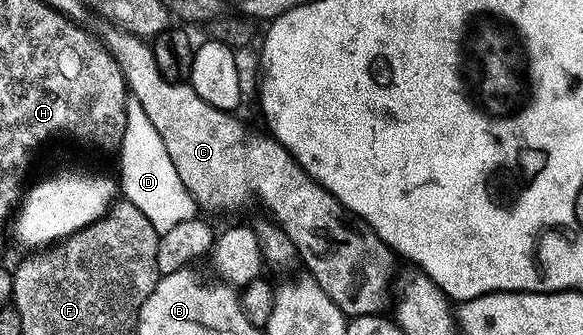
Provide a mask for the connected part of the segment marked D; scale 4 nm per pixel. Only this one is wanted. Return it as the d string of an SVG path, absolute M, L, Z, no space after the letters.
M129 98L127 103L126 132L118 148L120 175L118 185L123 198L138 206L146 219L160 234L169 231L177 223L186 221L197 214L198 208L189 191L182 185L182 179L162 142L162 137L150 123L145 110L138 101Z

